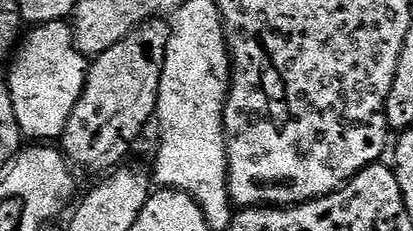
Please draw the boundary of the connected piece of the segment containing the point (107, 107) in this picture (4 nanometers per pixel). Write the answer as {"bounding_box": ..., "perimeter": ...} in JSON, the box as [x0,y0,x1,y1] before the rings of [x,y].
{"bounding_box":[59,18,171,168],"perimeter":[[[165,18],[145,20],[138,28],[131,30],[127,38],[115,42],[111,50],[103,50],[88,65],[85,73],[85,85],[79,102],[75,102],[75,110],[71,110],[71,118],[67,118],[67,126],[59,141],[60,151],[66,160],[74,165],[82,164],[85,168],[101,168],[112,160],[121,160],[129,152],[129,147],[141,136],[145,127],[157,115],[157,99],[159,98],[159,82],[163,74],[163,62],[167,54],[167,42],[171,38],[170,21]]]}

